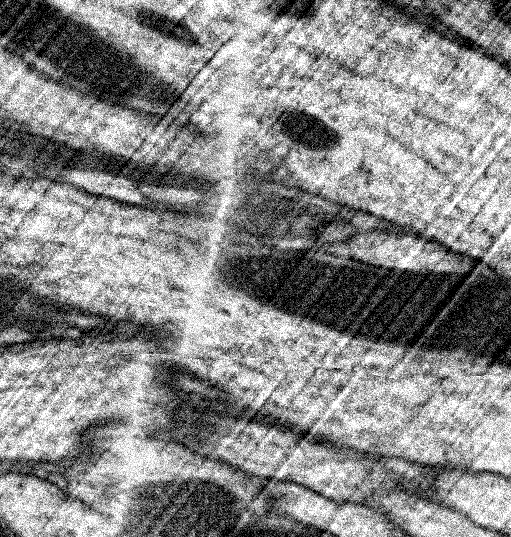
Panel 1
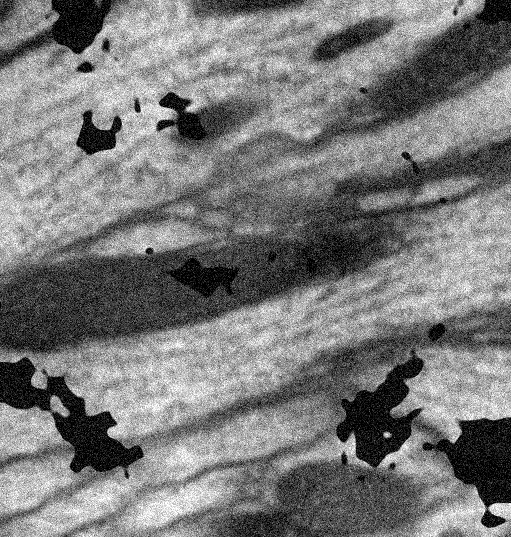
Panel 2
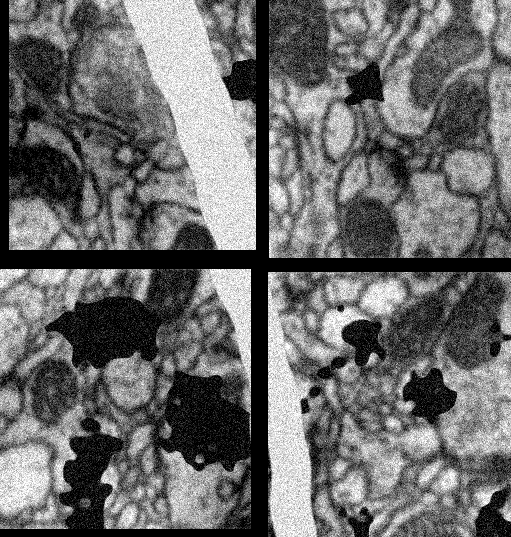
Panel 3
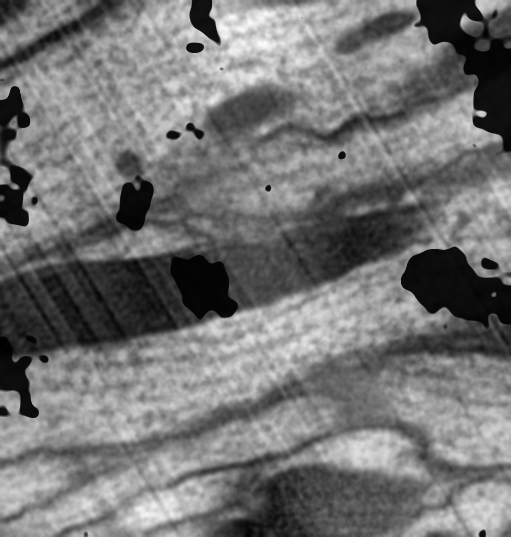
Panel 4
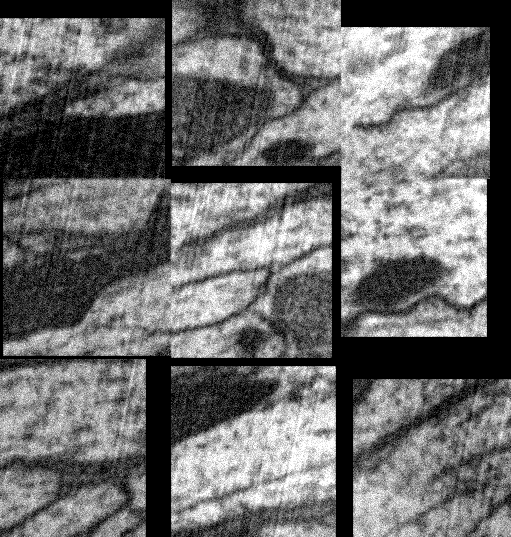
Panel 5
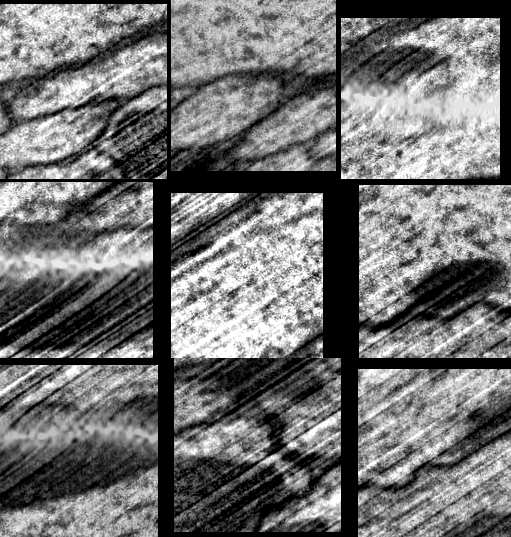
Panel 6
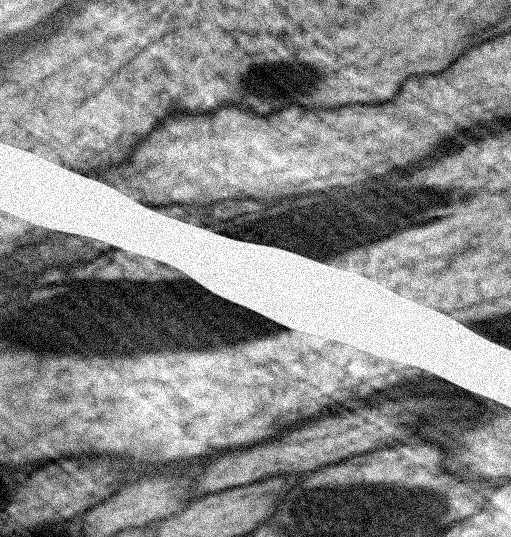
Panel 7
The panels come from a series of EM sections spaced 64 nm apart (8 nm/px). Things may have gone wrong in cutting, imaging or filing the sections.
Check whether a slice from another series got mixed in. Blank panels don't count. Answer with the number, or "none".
3

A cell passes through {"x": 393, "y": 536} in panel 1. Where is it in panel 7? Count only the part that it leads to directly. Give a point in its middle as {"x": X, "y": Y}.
{"x": 240, "y": 511}

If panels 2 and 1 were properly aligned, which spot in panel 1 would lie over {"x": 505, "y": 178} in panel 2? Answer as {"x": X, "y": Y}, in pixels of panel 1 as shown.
{"x": 46, "y": 174}

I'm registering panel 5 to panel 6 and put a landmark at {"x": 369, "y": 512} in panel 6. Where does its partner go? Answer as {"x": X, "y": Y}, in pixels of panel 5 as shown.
{"x": 348, "y": 151}

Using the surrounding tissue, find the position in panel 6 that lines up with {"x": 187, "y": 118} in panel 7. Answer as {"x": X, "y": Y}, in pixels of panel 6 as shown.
{"x": 369, "y": 327}

